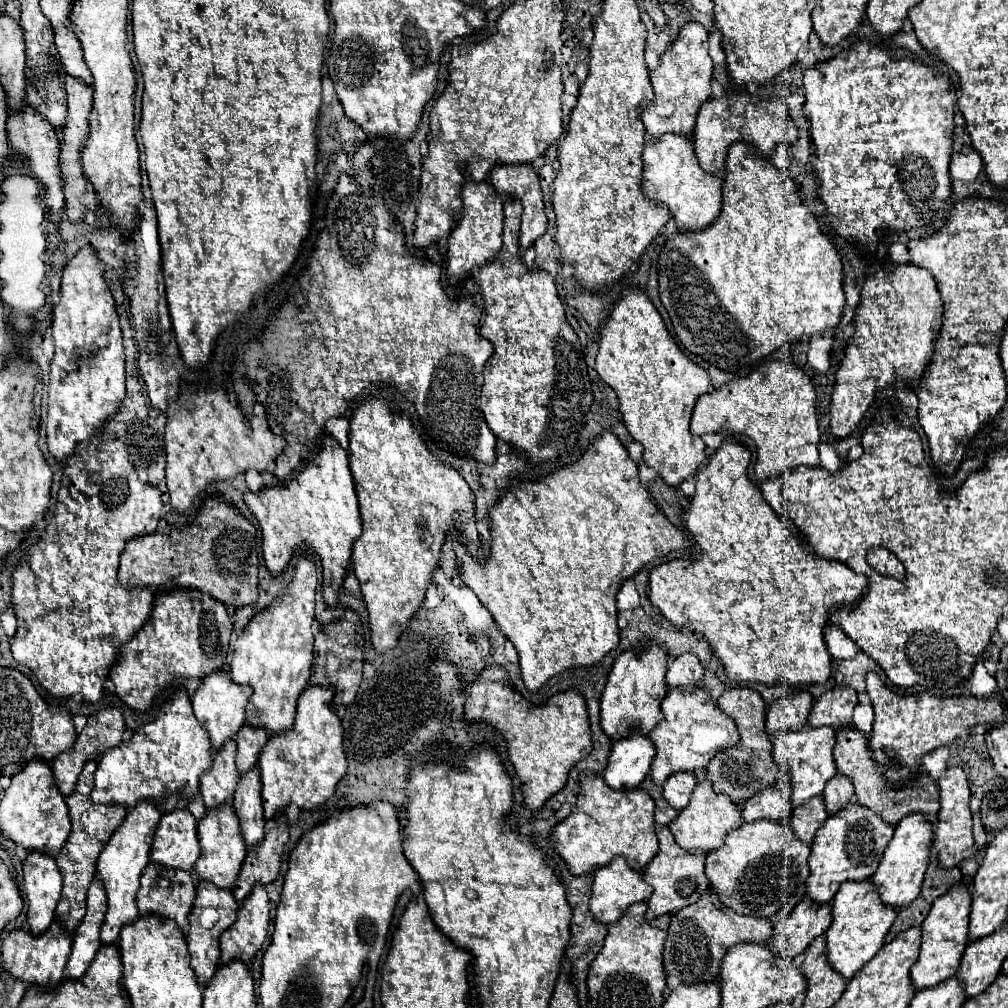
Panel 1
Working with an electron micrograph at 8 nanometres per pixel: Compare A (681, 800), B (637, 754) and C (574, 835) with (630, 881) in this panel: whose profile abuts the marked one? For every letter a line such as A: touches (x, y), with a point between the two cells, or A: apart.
A: apart
B: apart
C: touches (625, 861)

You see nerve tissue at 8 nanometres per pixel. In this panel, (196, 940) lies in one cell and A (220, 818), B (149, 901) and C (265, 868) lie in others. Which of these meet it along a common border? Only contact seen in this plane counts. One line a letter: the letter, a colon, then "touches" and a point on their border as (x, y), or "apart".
A: touches (214, 885)
B: touches (191, 910)
C: touches (234, 898)

